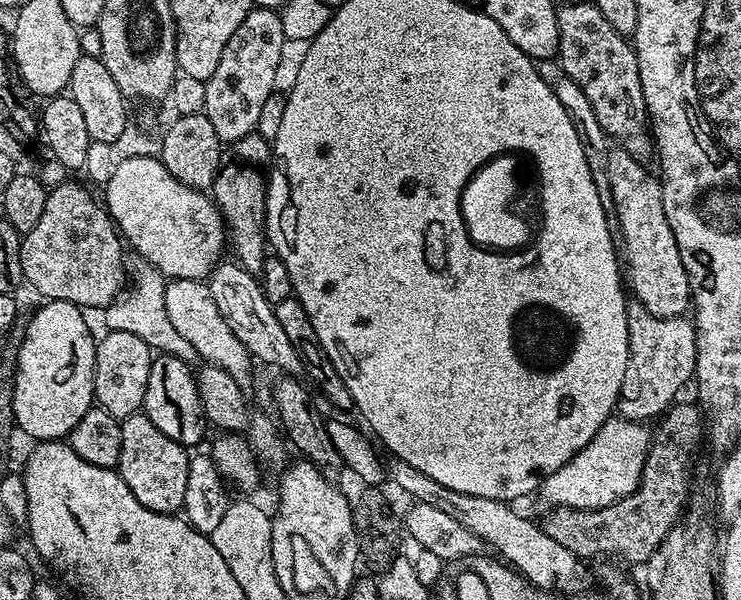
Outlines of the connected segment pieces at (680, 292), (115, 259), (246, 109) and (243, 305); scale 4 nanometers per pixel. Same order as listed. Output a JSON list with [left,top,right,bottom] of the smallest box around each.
[[609,150,690,318],[22,182,126,310],[204,7,285,145],[206,262,304,377]]

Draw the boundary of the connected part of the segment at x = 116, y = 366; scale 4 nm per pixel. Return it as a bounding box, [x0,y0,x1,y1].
[92,331,154,416]

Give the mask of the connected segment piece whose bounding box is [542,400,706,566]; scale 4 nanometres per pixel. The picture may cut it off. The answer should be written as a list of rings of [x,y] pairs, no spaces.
[[[683,400],[677,401],[661,417],[660,423],[662,424],[656,432],[653,431],[649,443],[640,484],[627,498],[600,508],[555,508],[550,512],[551,516],[546,522],[543,521],[544,532],[549,534],[554,541],[561,543],[564,548],[572,551],[575,556],[588,562],[591,562],[590,560],[595,556],[613,556],[614,559],[625,560],[628,564],[647,565],[648,559],[656,553],[657,546],[664,541],[666,534],[679,523],[683,515],[681,512],[688,490],[690,464],[706,434],[703,411],[697,403],[691,403],[683,402]]]

